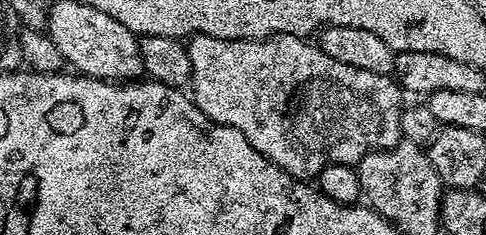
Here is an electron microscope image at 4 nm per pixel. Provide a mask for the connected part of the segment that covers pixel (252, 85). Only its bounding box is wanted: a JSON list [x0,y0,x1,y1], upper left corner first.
[185,35,404,181]

